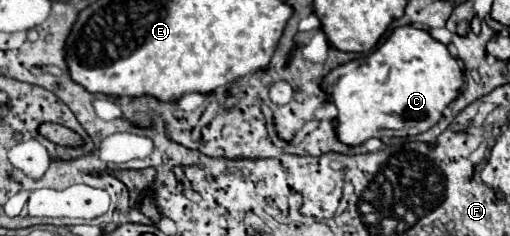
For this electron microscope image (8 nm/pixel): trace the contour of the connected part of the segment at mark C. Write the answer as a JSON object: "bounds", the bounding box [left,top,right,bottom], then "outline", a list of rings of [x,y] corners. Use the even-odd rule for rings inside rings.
{"bounds":[324,26,464,146],"outline":[[[400,26],[392,30],[392,34],[362,60],[352,60],[336,70],[332,70],[324,78],[324,90],[328,90],[330,100],[338,106],[336,118],[336,132],[338,138],[348,146],[358,146],[370,138],[392,138],[392,136],[416,136],[432,128],[440,118],[444,108],[456,100],[460,88],[464,84],[464,72],[458,60],[448,52],[448,46],[434,40],[430,32],[414,28],[414,26]]]}

